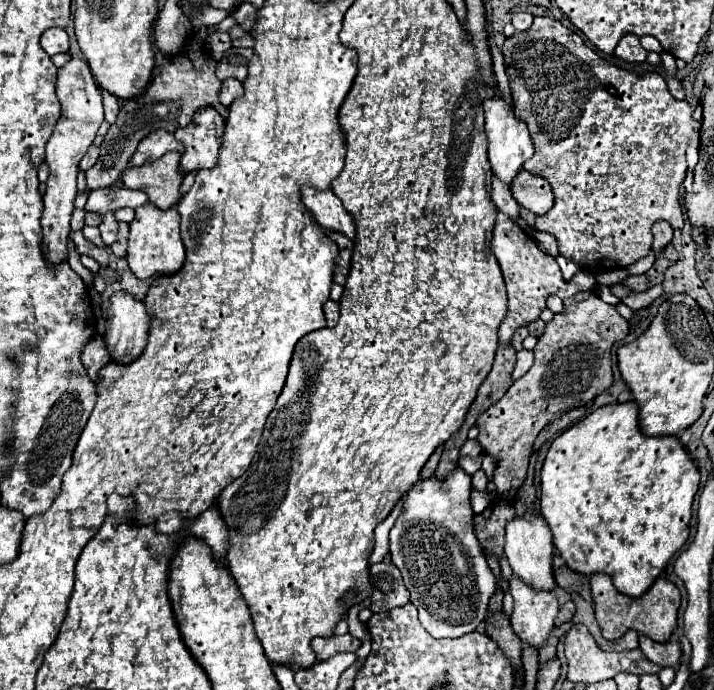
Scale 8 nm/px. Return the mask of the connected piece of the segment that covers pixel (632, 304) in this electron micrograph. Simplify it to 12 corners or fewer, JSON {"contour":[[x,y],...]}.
{"contour":[[649,292],[629,294],[621,298],[631,310],[639,310],[651,304]]}

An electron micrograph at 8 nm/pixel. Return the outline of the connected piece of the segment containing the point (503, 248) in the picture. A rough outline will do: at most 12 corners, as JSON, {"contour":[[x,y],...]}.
{"contour":[[497,214],[491,250],[503,270],[507,346],[517,328],[597,284],[587,272],[565,280],[557,262],[511,218]]}

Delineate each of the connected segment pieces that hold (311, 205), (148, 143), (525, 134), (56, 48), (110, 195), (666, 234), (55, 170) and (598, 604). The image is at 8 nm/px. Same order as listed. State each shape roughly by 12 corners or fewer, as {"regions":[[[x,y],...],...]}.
{"regions":[[[305,186],[303,204],[323,228],[355,240],[355,220],[331,190]],[[165,130],[143,138],[127,162],[143,166],[183,146]],[[499,90],[483,102],[495,178],[511,186],[533,156],[525,122]],[[63,28],[45,30],[41,48],[53,56],[69,50]],[[91,190],[85,208],[97,214],[147,202],[143,190]],[[667,222],[653,226],[653,254],[671,242],[673,230]],[[87,62],[57,74],[61,118],[45,148],[43,250],[67,260],[77,166],[103,122]],[[591,574],[595,618],[605,640],[635,630],[667,642],[681,594],[657,578],[639,598],[607,574]]]}

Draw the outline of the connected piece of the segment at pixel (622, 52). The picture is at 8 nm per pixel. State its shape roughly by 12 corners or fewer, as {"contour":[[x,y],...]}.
{"contour":[[625,34],[615,54],[627,62],[645,62],[639,38]]}

